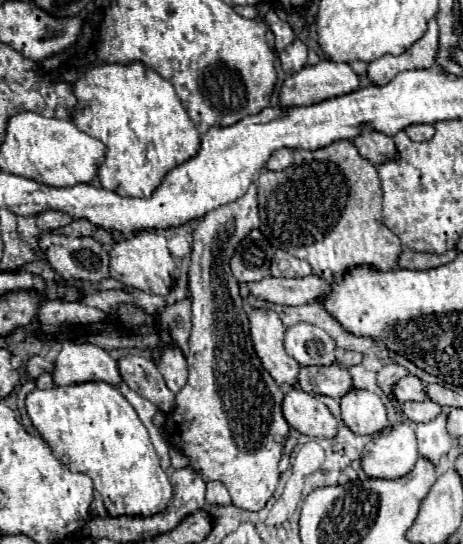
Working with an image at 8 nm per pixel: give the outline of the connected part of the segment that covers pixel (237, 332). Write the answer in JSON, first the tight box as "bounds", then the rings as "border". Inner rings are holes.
{"bounds":[164,184,290,510],"border":[[[256,184],[248,188],[248,192],[230,204],[208,212],[204,220],[194,230],[194,250],[188,270],[188,290],[192,300],[192,334],[190,334],[190,378],[188,384],[176,394],[176,410],[166,416],[164,434],[166,440],[182,450],[190,458],[190,466],[200,472],[204,482],[218,480],[222,482],[230,496],[232,504],[244,510],[262,510],[266,502],[272,498],[278,486],[278,462],[282,456],[284,442],[288,438],[290,426],[282,416],[282,390],[272,380],[272,376],[262,368],[250,340],[248,332],[248,316],[242,308],[238,280],[232,276],[230,258],[236,252],[236,246],[252,228],[260,226],[258,202],[256,202]]]}

